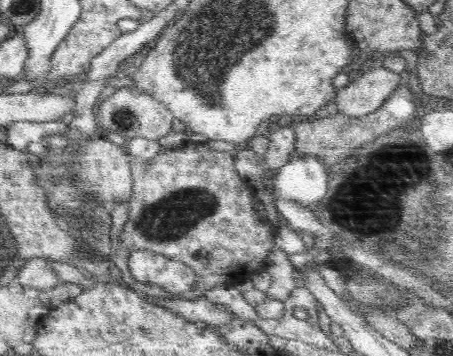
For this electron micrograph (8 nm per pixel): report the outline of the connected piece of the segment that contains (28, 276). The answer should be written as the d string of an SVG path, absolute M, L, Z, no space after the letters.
M42 258L26 260L21 269L17 272L16 282L22 285L24 289L38 289L48 291L56 286L60 286L60 279L48 265L48 260Z

